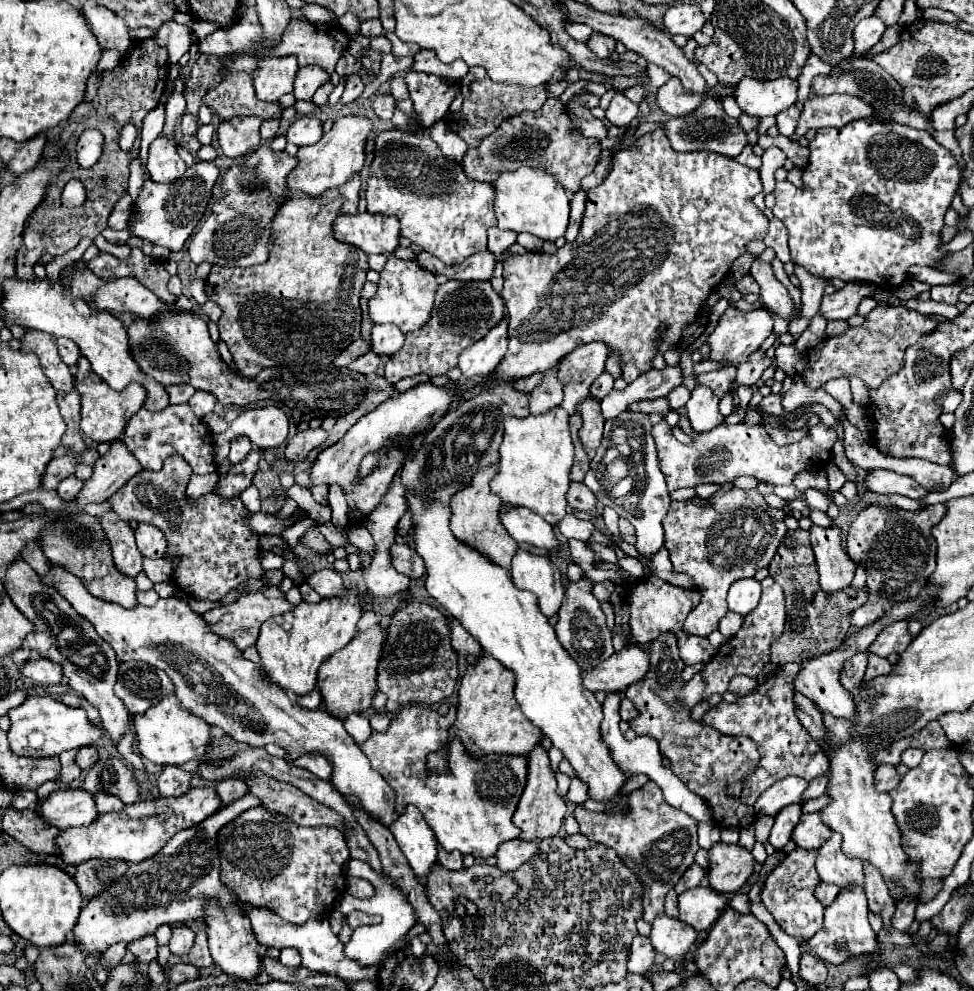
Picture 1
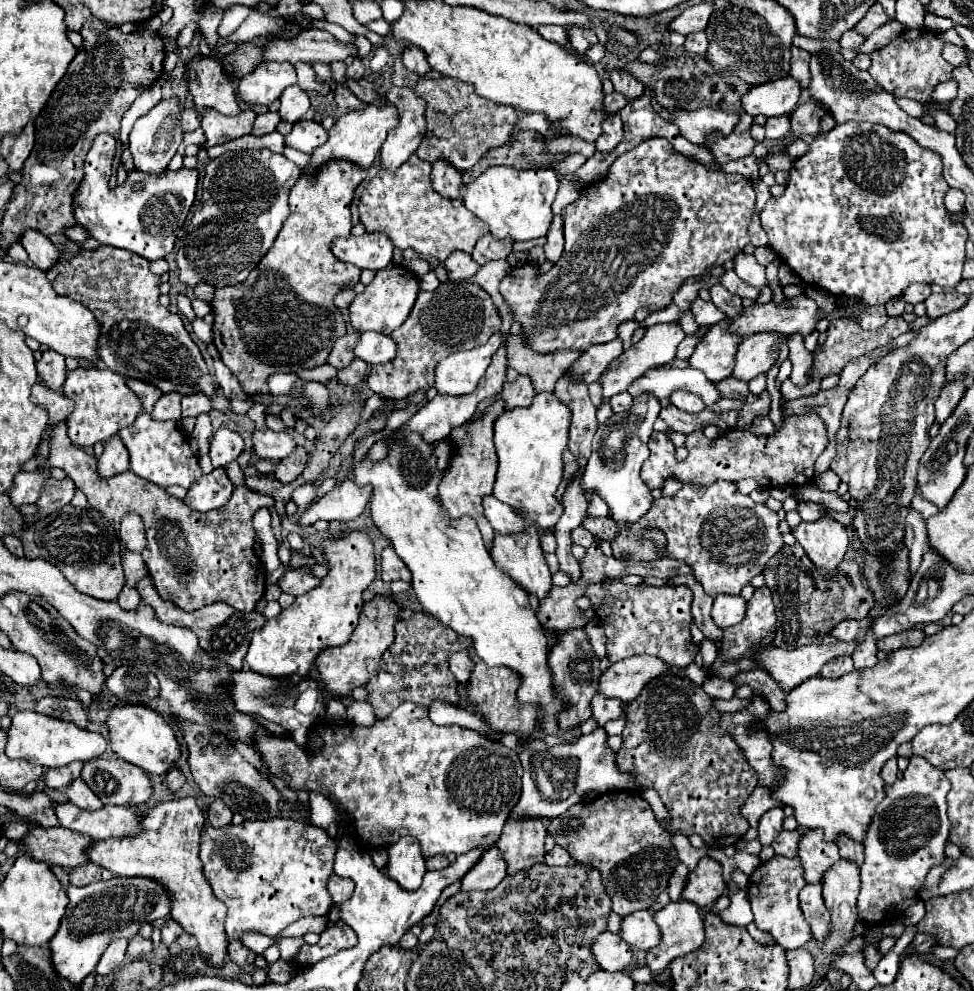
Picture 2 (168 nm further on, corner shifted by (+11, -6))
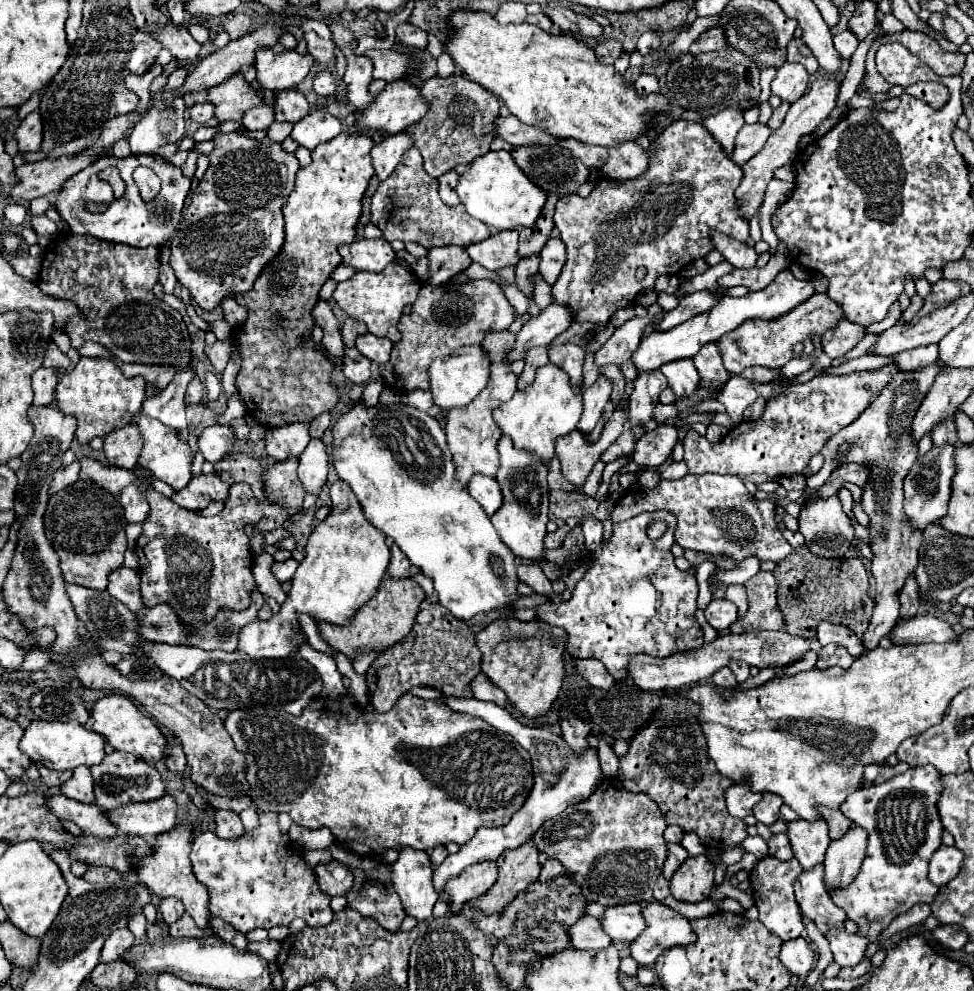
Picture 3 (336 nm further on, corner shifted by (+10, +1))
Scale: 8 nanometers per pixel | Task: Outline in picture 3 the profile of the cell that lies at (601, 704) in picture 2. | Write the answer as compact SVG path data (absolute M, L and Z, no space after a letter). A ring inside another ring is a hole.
M576 659L576 673L600 689L610 689L614 683L614 677L608 675L606 667L598 659Z

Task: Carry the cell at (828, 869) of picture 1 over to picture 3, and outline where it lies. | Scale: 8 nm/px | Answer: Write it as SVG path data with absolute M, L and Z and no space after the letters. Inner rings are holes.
M794 819L786 823L786 835L792 845L794 857L800 861L804 869L810 869L824 861L830 837L828 837L828 825L824 819L816 821L804 821Z

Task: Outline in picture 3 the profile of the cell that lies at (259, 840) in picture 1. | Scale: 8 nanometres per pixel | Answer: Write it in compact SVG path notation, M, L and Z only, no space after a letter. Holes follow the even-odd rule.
M260 813L260 827L248 831L238 841L224 841L212 831L198 833L192 841L190 859L196 879L202 885L206 885L210 891L210 915L224 919L240 933L248 933L256 927L272 929L276 925L290 925L292 919L296 917L302 917L310 927L320 927L320 925L328 925L334 917L330 909L330 895L324 895L318 889L318 879L314 869L304 865L302 853L298 853L292 847L288 835L280 833L276 813Z

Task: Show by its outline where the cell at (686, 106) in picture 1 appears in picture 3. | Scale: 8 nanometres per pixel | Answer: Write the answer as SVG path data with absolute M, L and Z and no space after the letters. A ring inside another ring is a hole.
M724 109L702 121L702 125L712 133L712 137L724 147L724 151L728 155L732 155L732 151L734 151L736 135L744 123L746 121L744 121L742 111L736 111L736 109Z

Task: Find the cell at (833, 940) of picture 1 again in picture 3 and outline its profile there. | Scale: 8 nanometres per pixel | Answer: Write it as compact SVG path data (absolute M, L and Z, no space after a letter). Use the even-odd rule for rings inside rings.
M852 825L844 837L828 845L824 859L826 887L848 885L856 877L866 855L866 845L868 845L868 831L864 831L858 825Z

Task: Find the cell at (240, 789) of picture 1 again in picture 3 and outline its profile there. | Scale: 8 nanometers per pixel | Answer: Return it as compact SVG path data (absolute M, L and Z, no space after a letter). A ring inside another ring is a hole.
M220 809L216 811L216 835L220 839L240 839L240 835L246 835L246 829L232 809Z

